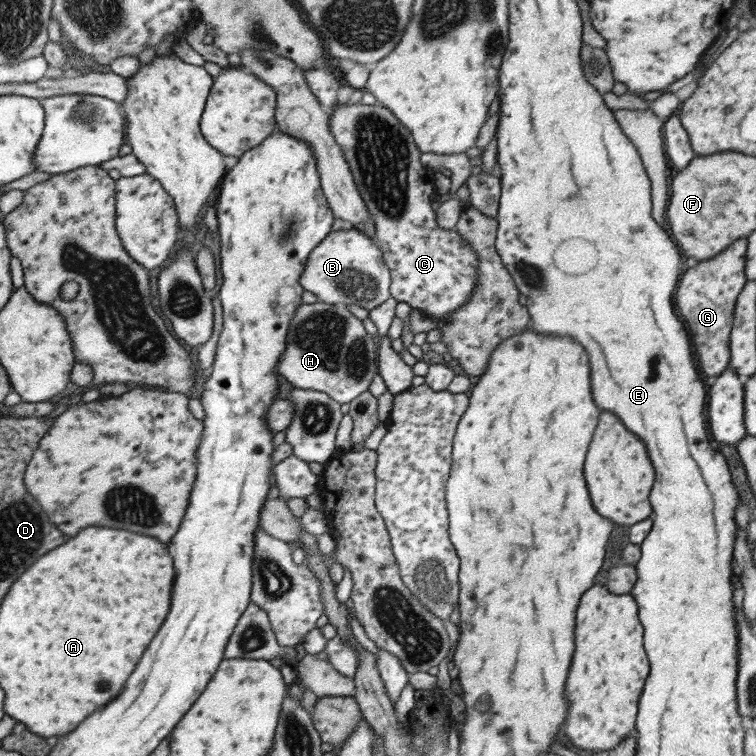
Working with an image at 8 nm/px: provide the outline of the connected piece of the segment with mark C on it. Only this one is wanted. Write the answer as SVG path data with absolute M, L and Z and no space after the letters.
M337 103L331 109L328 115L329 132L343 153L356 189L374 224L373 240L390 275L390 297L397 302L406 302L412 309L421 309L435 320L449 316L471 298L473 286L477 286L478 259L454 228L443 230L436 225L435 213L431 209L431 201L437 194L432 181L434 171L421 164L421 152L415 146L412 134L383 105Z

